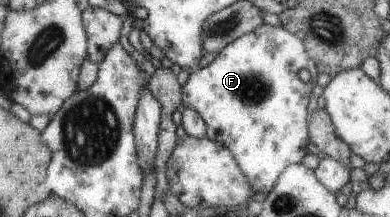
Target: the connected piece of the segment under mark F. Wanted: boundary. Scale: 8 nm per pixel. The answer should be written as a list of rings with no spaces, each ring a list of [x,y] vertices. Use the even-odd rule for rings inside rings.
[[[265,23],[257,25],[254,29],[251,29],[249,32],[243,33],[241,36],[238,36],[235,40],[226,44],[213,58],[213,60],[203,68],[199,68],[196,71],[193,71],[189,74],[188,79],[182,85],[182,104],[185,107],[191,107],[193,111],[201,117],[201,120],[205,123],[205,137],[209,140],[215,141],[217,144],[220,144],[222,147],[227,148],[229,152],[233,155],[235,162],[239,165],[241,172],[246,176],[247,182],[251,185],[251,188],[254,192],[266,192],[268,193],[279,174],[284,168],[287,168],[289,165],[294,165],[300,163],[302,158],[306,155],[307,144],[310,140],[308,139],[308,130],[307,130],[307,118],[308,118],[308,104],[309,104],[309,95],[312,91],[312,88],[316,84],[316,78],[318,75],[318,70],[316,69],[315,62],[311,60],[311,57],[307,54],[305,50],[303,41],[293,33],[287,32],[281,26],[271,26]],[[305,68],[310,72],[310,82],[302,82],[297,77],[297,72],[299,69]]]

